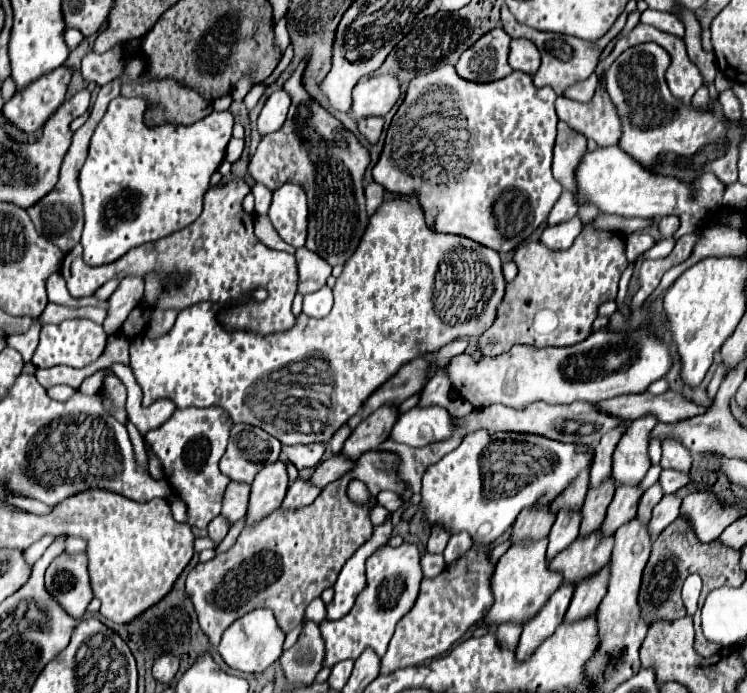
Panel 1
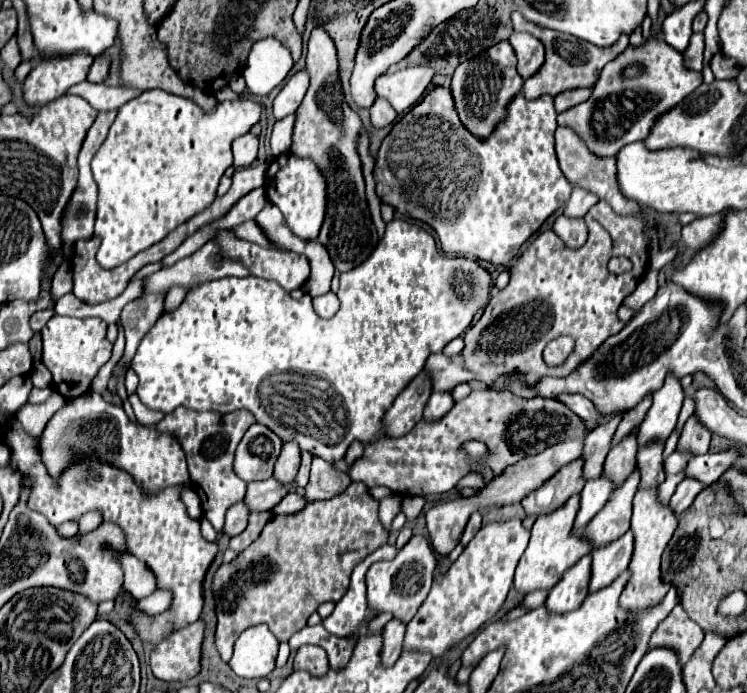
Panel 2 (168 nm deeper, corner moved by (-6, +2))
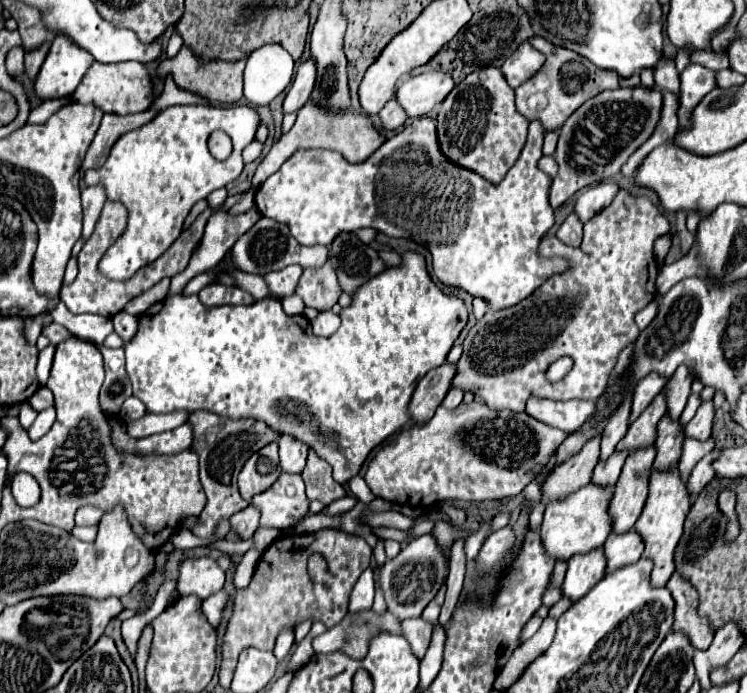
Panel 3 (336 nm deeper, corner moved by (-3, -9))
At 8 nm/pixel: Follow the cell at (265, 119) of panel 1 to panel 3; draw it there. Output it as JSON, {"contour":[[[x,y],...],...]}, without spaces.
{"contour":[[[307,59],[305,63],[301,63],[301,67],[297,69],[297,75],[285,95],[283,101],[283,113],[297,113],[301,109],[301,105],[307,103],[311,91],[315,85],[315,61]]]}

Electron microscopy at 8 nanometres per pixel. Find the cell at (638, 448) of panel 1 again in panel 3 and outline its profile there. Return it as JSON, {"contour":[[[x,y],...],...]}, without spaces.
{"contour":[[[685,365],[677,367],[677,371],[667,379],[665,401],[667,401],[669,419],[679,419],[679,415],[683,413],[687,397],[691,393],[691,383],[693,383],[693,377],[689,375],[689,369]]]}

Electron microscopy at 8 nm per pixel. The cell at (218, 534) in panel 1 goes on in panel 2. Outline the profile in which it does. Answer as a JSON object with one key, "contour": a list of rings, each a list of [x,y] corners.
{"contour":[[[238,502],[234,504],[228,512],[226,512],[226,524],[224,524],[224,532],[228,536],[238,536],[240,532],[246,530],[248,526],[248,516],[250,516],[250,510],[244,502]]]}

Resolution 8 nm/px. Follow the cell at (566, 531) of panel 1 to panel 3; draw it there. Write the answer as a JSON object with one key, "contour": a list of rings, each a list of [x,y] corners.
{"contour":[[[613,453],[607,461],[603,461],[603,463],[599,463],[597,467],[595,467],[595,471],[593,471],[593,479],[591,479],[591,483],[593,485],[599,485],[599,487],[615,487],[615,483],[617,483],[617,479],[619,479],[619,473],[621,473],[621,467],[623,467],[623,463],[625,463],[625,457],[627,457],[629,453]]]}

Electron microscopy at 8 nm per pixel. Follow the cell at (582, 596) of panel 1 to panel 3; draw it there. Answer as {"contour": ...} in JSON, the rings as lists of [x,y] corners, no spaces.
{"contour":[[[631,529],[625,535],[611,533],[603,545],[603,551],[607,557],[605,573],[611,573],[611,571],[617,571],[625,565],[637,563],[641,559],[641,553],[643,553],[643,543],[641,543],[637,531]]]}

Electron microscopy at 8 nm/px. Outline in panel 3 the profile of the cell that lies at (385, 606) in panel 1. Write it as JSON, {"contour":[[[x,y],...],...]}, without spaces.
{"contour":[[[421,535],[411,539],[407,547],[401,549],[401,553],[395,559],[389,559],[379,573],[379,585],[383,591],[383,597],[387,601],[387,609],[397,617],[397,619],[407,619],[407,617],[419,617],[421,611],[427,607],[427,603],[437,595],[449,563],[445,561],[445,555],[435,545],[435,539],[431,535]]]}

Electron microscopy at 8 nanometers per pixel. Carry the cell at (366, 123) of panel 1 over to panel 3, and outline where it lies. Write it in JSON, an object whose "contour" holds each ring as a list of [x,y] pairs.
{"contour":[[[391,99],[391,101],[379,111],[379,119],[381,119],[381,125],[383,125],[385,129],[393,131],[393,129],[399,129],[399,127],[405,125],[407,115],[405,115],[405,111],[403,111],[397,103],[393,103],[393,99]]]}

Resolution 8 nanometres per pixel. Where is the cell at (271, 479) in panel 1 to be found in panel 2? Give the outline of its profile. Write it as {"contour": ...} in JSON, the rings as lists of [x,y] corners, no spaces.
{"contour":[[[288,440],[282,444],[282,452],[276,460],[276,468],[274,468],[274,476],[280,480],[280,482],[286,482],[290,484],[298,472],[298,466],[300,466],[300,448],[298,448],[298,442],[296,440]]]}

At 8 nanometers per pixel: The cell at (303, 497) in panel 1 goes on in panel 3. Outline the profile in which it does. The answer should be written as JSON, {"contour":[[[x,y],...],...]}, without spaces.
{"contour":[[[309,451],[307,457],[307,465],[305,471],[301,473],[305,487],[307,487],[307,497],[313,501],[321,501],[323,505],[329,505],[341,497],[347,495],[345,487],[341,483],[337,483],[331,477],[331,467],[327,461],[323,461],[321,457],[317,457],[313,451]]]}

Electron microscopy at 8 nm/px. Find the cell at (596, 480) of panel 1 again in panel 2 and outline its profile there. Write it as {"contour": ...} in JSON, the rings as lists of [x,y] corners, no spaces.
{"contour":[[[652,394],[644,396],[644,400],[642,400],[640,404],[636,404],[636,408],[632,408],[632,410],[628,410],[628,412],[624,414],[624,418],[622,418],[622,422],[620,422],[620,426],[618,426],[616,434],[614,434],[612,444],[618,444],[618,440],[622,440],[634,426],[638,426],[638,424],[644,420],[644,416],[646,416],[650,404],[652,404]]]}

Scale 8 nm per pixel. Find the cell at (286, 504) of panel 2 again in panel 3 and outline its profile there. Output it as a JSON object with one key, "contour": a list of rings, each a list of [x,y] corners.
{"contour":[[[345,495],[343,499],[339,499],[339,501],[335,501],[335,503],[331,503],[325,507],[322,512],[330,516],[341,515],[347,513],[347,511],[351,511],[355,505],[357,505],[357,497]]]}

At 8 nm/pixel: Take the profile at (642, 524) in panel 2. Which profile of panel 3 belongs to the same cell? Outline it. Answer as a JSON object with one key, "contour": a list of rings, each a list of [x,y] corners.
{"contour":[[[671,469],[671,471],[657,471],[651,473],[649,479],[649,495],[645,501],[645,507],[641,511],[641,517],[635,523],[635,531],[641,535],[643,543],[645,543],[645,551],[643,557],[653,561],[653,571],[651,571],[651,587],[665,587],[669,577],[675,571],[673,565],[673,551],[679,543],[679,537],[683,533],[683,521],[685,515],[691,507],[691,501],[687,497],[687,489],[679,479],[679,471]]]}

